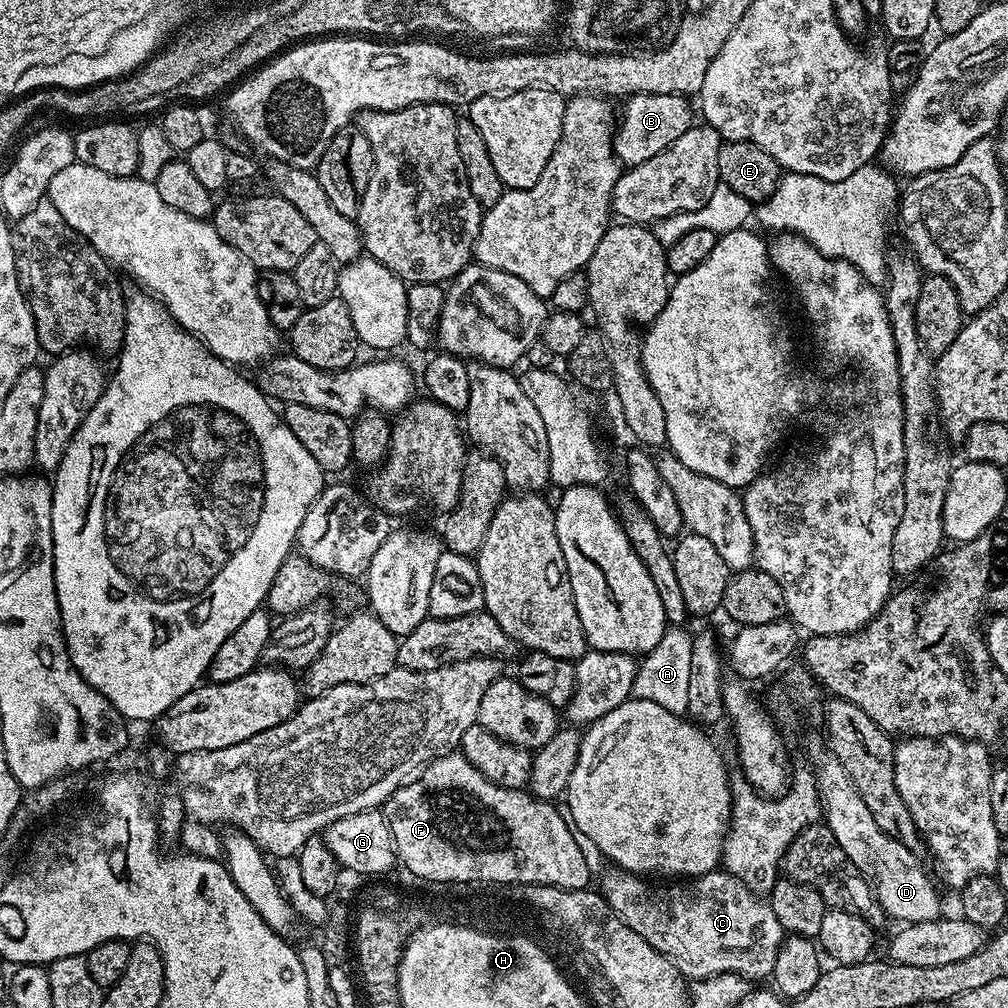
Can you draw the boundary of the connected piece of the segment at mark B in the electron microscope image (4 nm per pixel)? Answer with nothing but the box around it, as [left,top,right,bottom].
[614,92,694,165]

